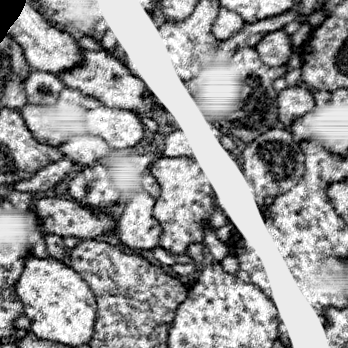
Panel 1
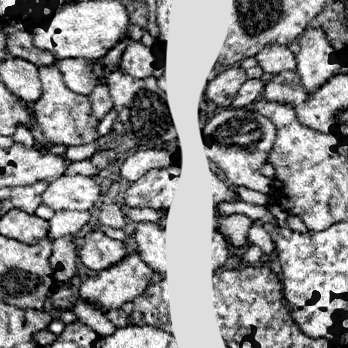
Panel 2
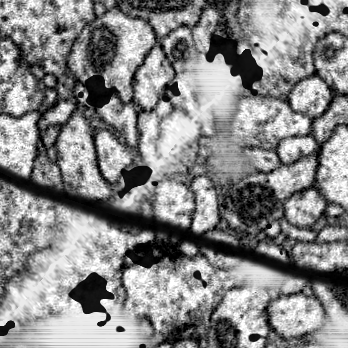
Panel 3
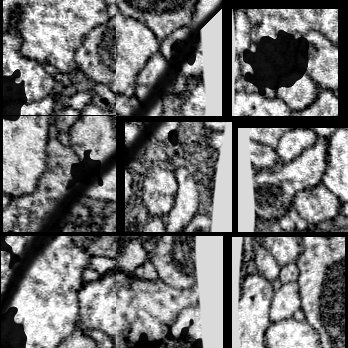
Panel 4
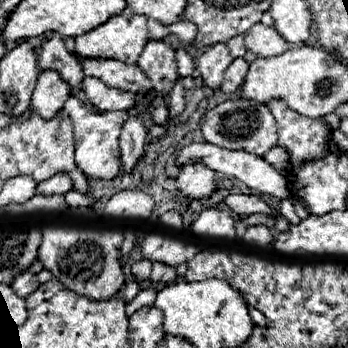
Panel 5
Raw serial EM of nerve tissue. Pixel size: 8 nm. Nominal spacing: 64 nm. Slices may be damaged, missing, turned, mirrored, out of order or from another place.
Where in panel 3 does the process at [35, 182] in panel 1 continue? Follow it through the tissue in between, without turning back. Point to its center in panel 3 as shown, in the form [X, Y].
[125, 118]

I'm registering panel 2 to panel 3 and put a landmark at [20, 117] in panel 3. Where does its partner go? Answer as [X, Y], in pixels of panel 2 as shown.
[104, 347]

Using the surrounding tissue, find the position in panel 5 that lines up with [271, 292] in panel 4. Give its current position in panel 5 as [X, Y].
[258, 60]

